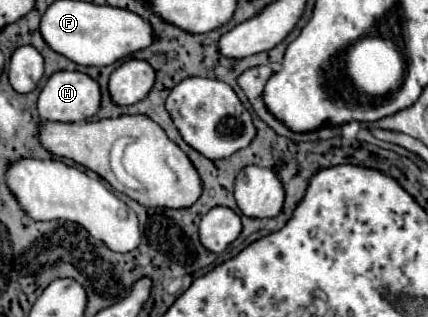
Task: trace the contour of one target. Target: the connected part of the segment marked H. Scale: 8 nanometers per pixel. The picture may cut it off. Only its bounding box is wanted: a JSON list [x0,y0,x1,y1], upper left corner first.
[37,72,101,122]

